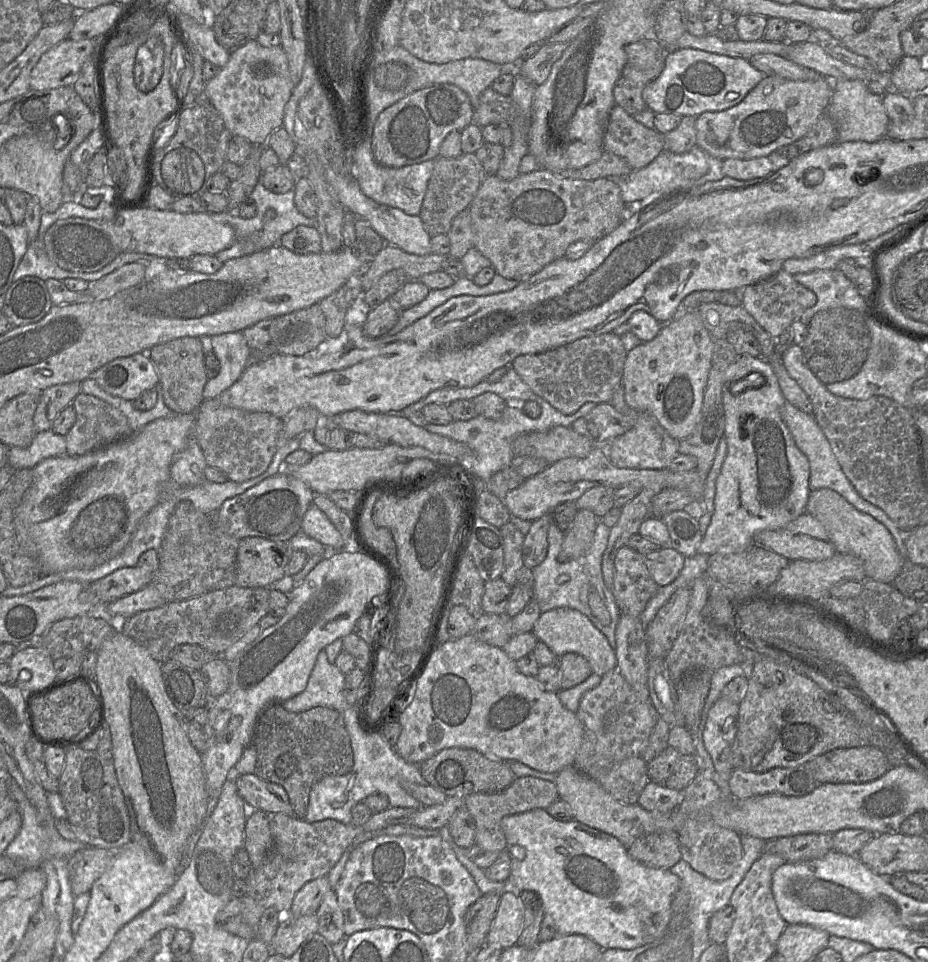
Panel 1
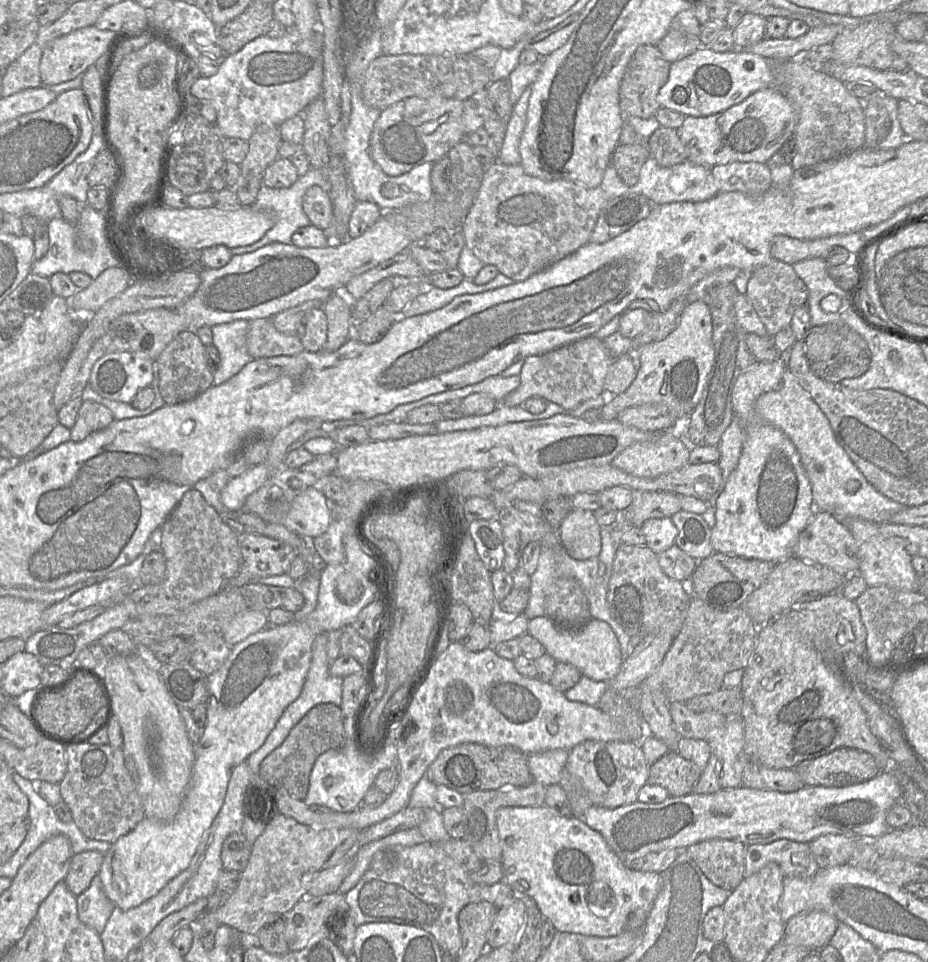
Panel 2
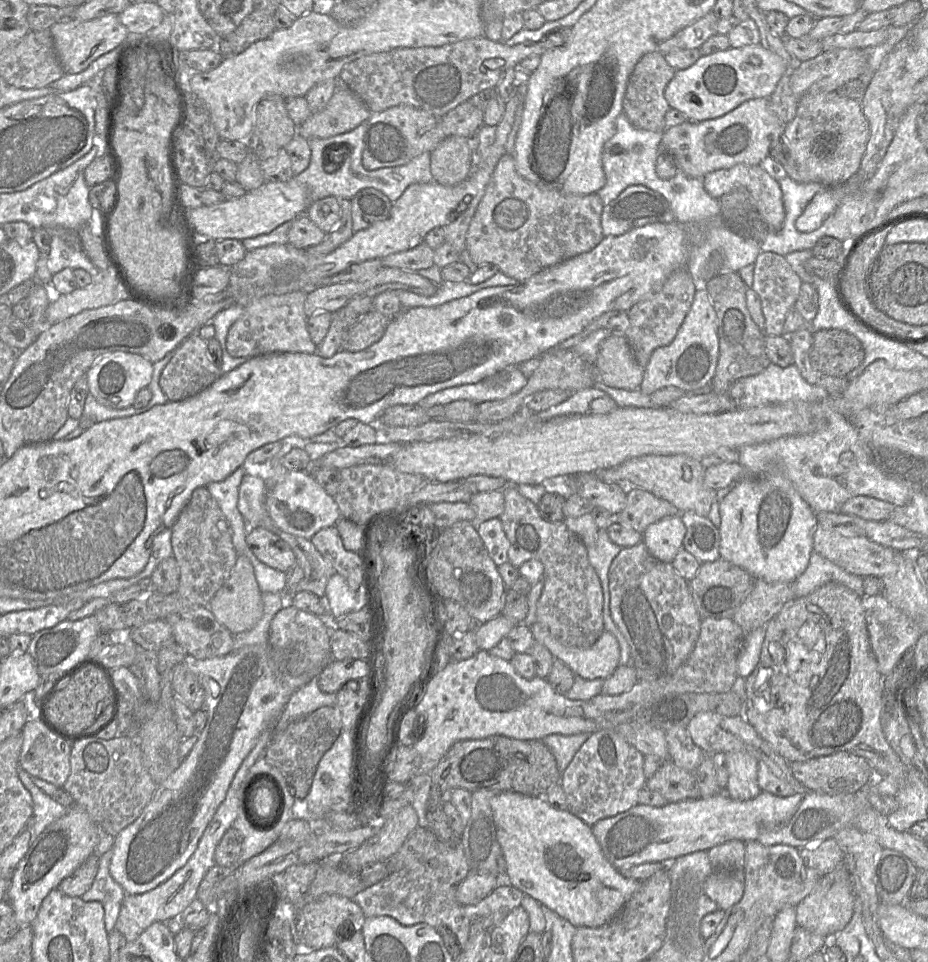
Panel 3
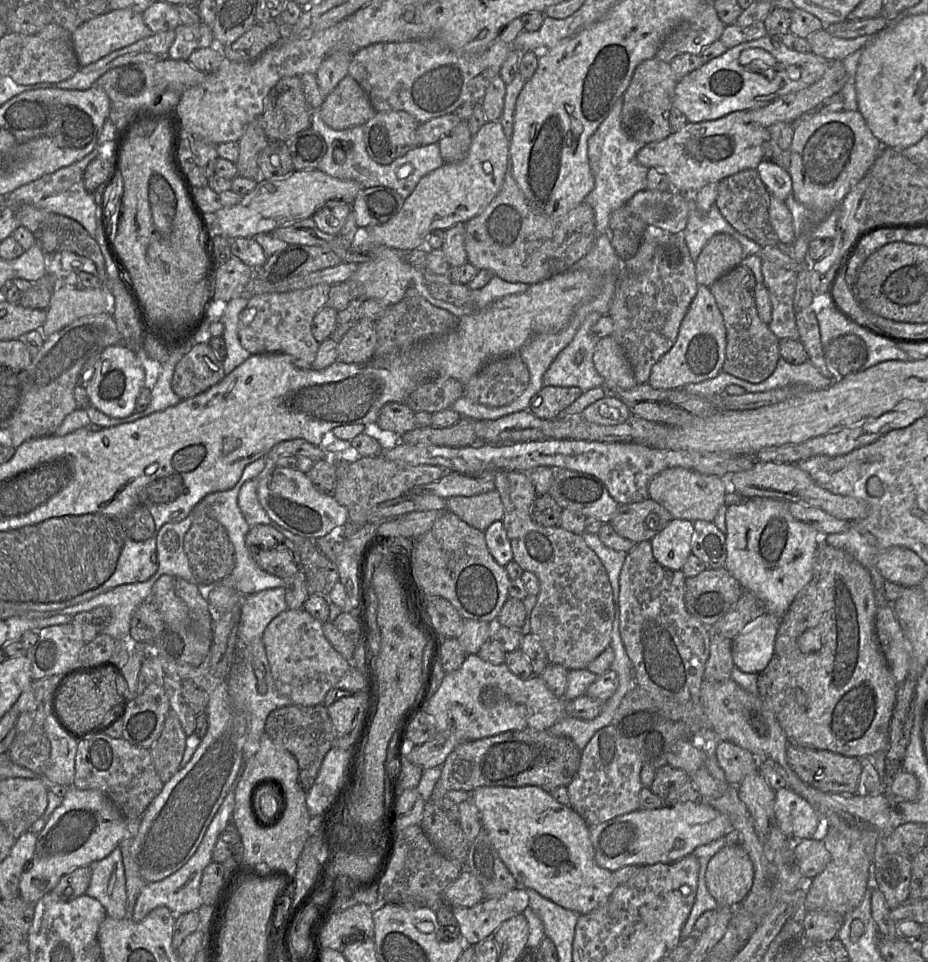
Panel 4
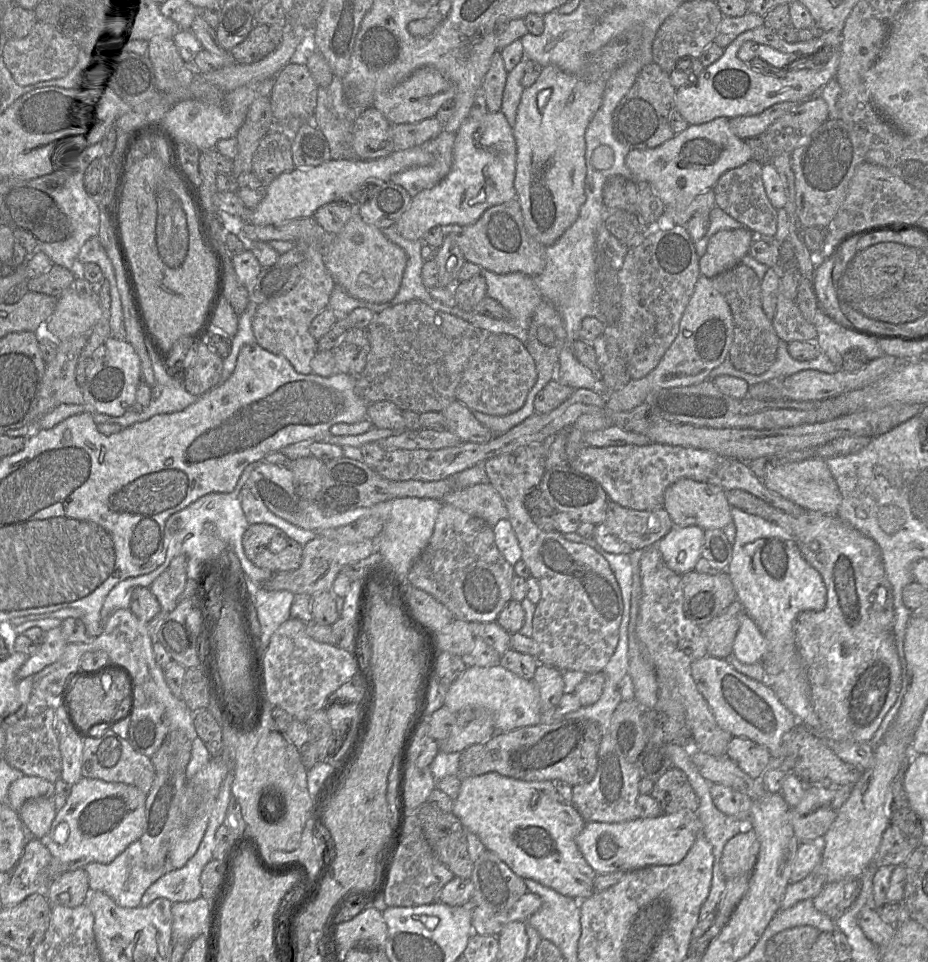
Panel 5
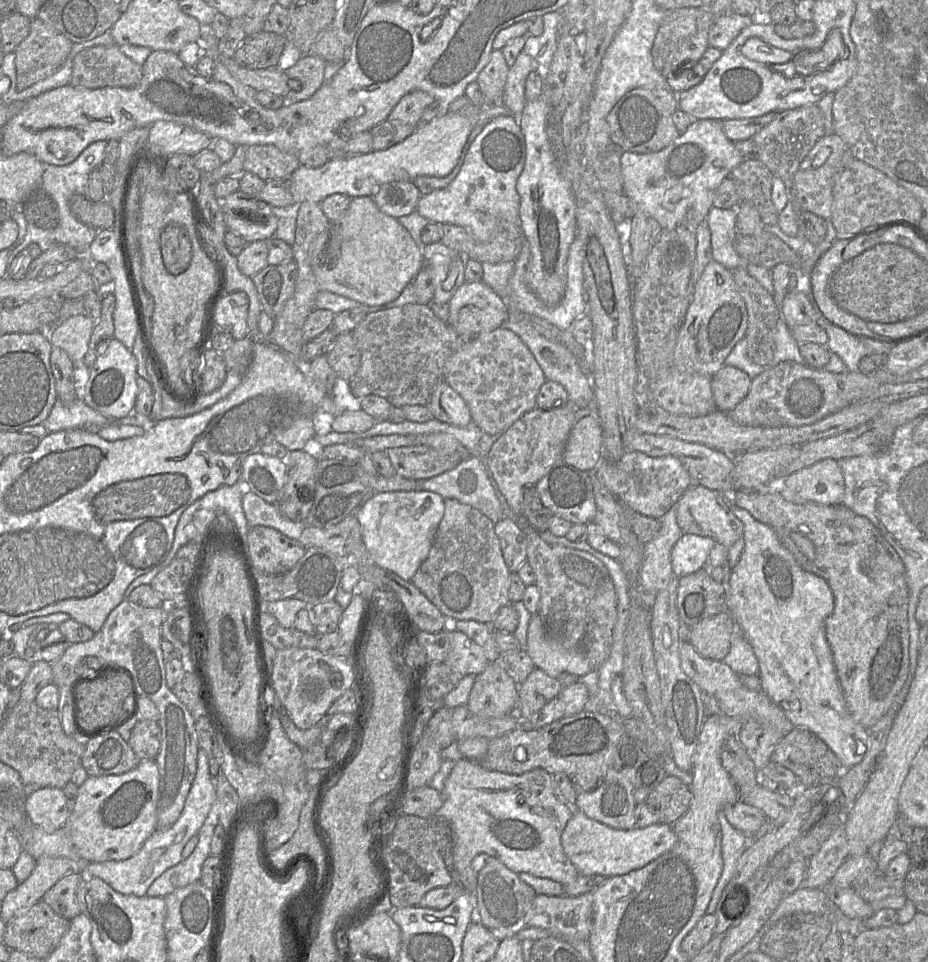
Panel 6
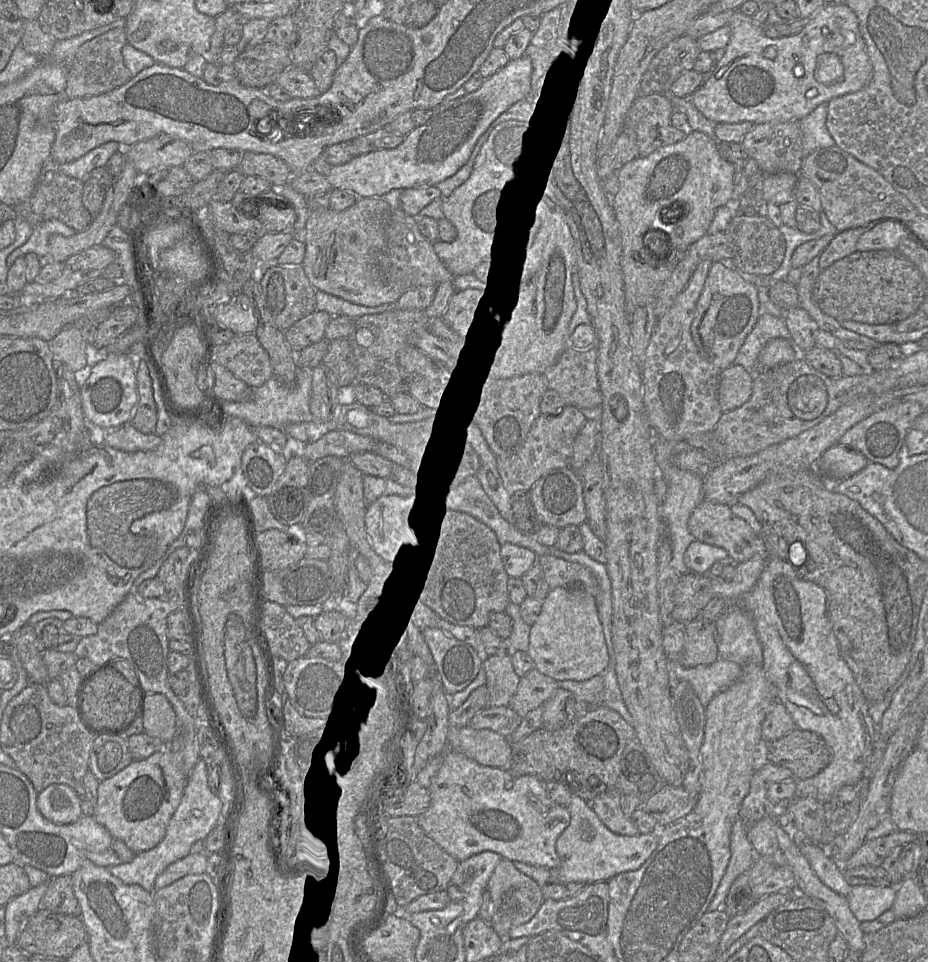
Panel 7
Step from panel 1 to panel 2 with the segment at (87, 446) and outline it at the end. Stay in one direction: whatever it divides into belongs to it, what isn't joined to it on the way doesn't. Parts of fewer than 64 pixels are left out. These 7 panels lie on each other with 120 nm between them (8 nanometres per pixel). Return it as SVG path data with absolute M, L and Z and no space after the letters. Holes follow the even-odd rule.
M83 401L77 420L70 429L70 440L80 442L88 435L106 428L114 420L112 412L107 407L94 401Z

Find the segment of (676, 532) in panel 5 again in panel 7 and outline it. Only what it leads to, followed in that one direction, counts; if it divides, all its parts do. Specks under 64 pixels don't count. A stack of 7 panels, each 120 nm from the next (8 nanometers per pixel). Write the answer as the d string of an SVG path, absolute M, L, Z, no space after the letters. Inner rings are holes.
M696 539L686 549L683 561L689 571L695 574L708 574L717 561L732 563L726 550Z

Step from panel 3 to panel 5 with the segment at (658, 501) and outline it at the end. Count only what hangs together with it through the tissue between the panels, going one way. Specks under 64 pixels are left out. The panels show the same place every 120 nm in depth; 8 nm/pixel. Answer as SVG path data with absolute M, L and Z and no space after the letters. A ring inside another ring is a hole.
M611 500L607 502L604 524L615 537L629 544L633 550L645 549L652 545L657 546L658 541L674 526L670 516L662 506L650 510L634 510Z

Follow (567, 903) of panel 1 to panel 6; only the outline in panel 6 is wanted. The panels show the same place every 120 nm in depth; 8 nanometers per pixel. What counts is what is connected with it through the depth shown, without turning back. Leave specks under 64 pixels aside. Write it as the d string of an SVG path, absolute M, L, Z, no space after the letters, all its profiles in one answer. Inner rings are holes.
M461 758L454 763L441 795L443 804L435 815L448 821L453 829L454 870L457 873L457 882L463 891L474 894L476 890L477 873L473 871L471 863L479 853L487 853L499 859L516 874L526 872L561 884L566 884L579 875L561 845L561 834L573 816L574 808L559 797L553 775L545 770L537 768L522 775L512 775L485 769L477 761Z

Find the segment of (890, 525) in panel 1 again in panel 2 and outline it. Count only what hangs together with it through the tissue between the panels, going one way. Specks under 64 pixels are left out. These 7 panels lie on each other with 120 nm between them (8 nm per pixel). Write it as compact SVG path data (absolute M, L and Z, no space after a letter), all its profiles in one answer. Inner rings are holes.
M787 371L780 387L766 392L755 402L755 413L782 430L797 449L811 483L816 511L827 512L840 521L860 518L874 523L891 522L891 517L908 508L875 489L837 441L830 422L811 395Z

